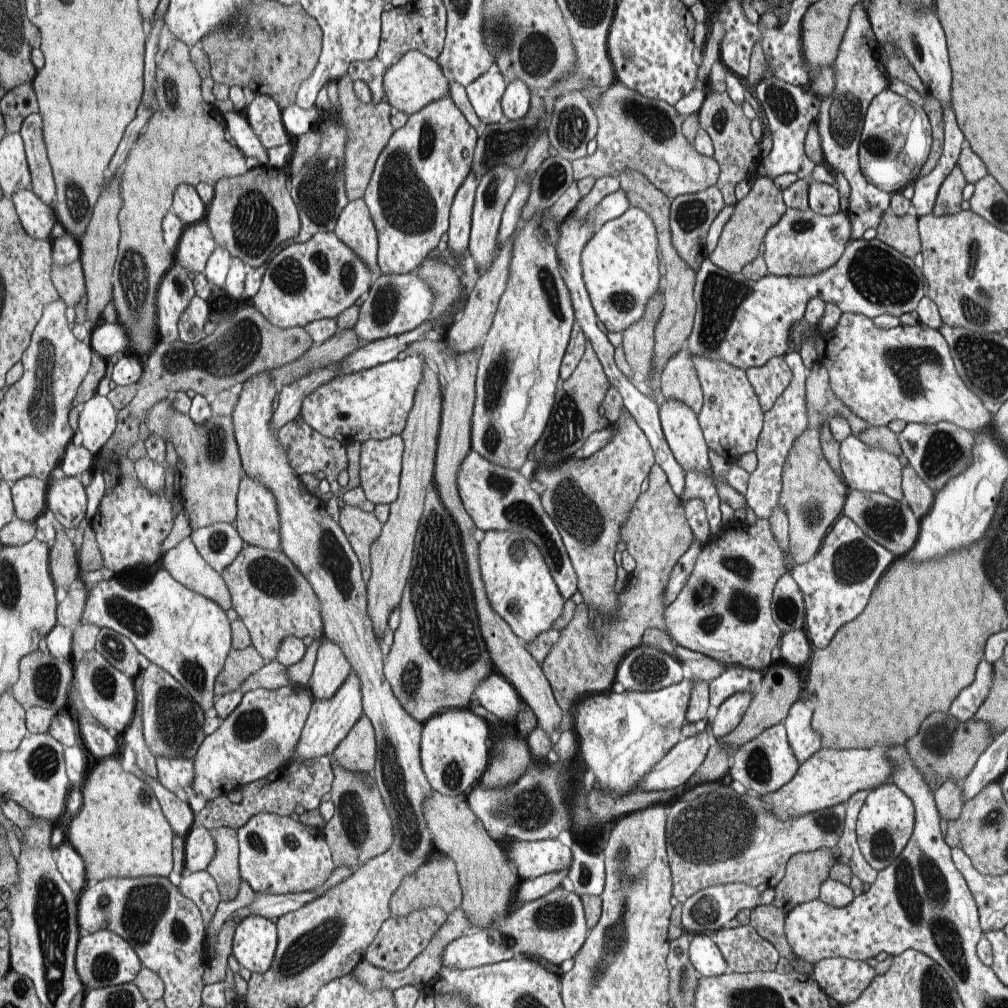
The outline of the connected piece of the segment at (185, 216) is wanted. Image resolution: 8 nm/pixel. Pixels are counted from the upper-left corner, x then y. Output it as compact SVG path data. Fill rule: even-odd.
M182 184L173 195L172 212L179 217L184 226L189 226L205 220L208 206L202 203L194 186Z

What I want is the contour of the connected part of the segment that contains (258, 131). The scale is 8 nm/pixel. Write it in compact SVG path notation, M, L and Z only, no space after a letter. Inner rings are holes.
M256 95L243 115L266 150L290 144L288 132L282 124L282 112L270 96Z

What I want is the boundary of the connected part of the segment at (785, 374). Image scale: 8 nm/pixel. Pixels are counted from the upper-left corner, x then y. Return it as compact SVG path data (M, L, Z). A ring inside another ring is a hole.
M773 357L765 366L748 370L762 410L771 410L777 399L785 393L792 379L792 372L783 357Z

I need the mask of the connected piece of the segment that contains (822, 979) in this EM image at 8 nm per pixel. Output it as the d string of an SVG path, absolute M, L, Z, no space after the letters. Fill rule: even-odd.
M833 957L814 965L810 977L842 1007L856 1001L875 976L874 968L865 961Z

